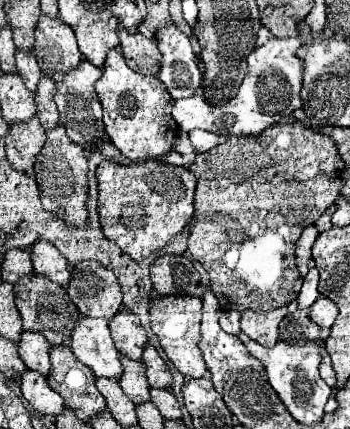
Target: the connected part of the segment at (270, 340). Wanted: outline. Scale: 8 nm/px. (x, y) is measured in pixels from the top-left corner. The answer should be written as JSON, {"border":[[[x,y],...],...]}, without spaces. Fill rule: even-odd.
{"border":[[[280,306],[264,314],[244,310],[240,318],[240,326],[242,326],[242,332],[248,334],[252,340],[256,340],[263,346],[272,347],[276,344],[276,340],[279,340],[280,320],[286,314],[288,314],[288,306]]]}

